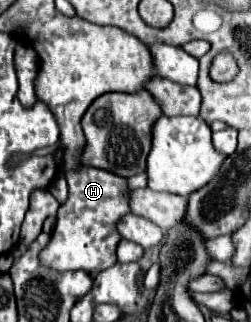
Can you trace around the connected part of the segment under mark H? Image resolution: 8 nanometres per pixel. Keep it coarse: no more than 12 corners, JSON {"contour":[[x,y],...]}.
{"contour":[[68,170],[40,262],[98,274],[118,262],[128,180]]}

